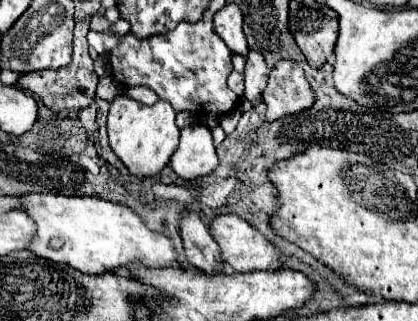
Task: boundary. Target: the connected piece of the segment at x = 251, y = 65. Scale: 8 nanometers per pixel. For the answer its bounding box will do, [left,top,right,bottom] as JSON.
[244,49,270,103]

